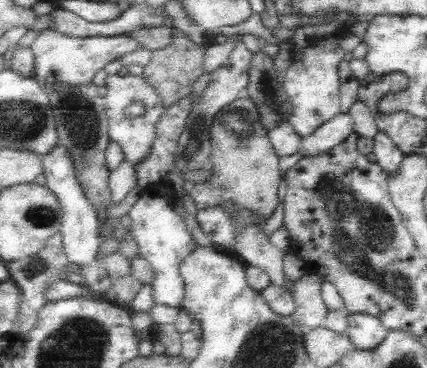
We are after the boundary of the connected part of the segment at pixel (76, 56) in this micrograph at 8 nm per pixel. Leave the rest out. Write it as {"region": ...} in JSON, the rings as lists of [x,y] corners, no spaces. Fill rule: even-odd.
{"region":[[[42,30],[31,44],[34,54],[35,70],[32,76],[40,85],[66,84],[68,87],[86,87],[93,83],[95,74],[104,67],[127,53],[137,51],[138,42],[126,36],[89,36],[87,38],[69,37],[52,30]]]}

